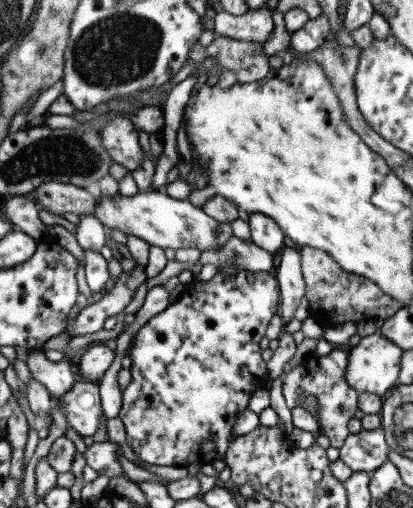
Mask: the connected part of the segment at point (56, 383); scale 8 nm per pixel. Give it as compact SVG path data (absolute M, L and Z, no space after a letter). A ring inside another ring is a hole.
M28 351L28 371L49 392L52 400L65 393L73 382L70 360L61 358L57 362L46 362L40 351Z

